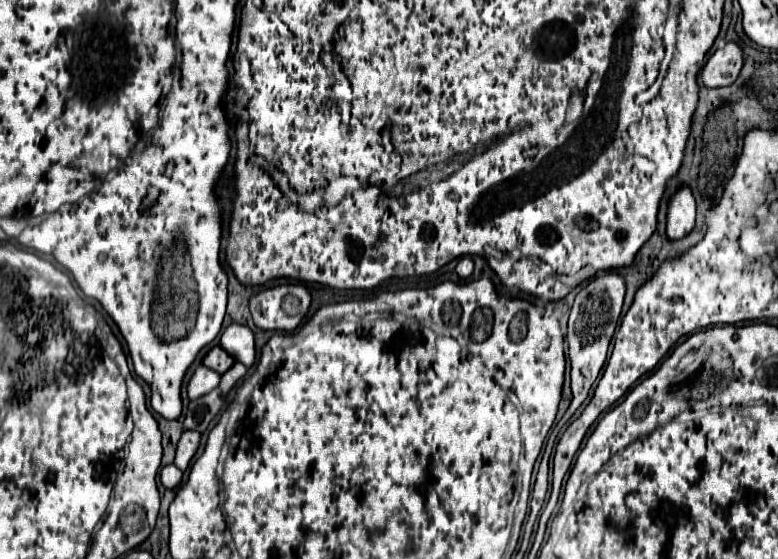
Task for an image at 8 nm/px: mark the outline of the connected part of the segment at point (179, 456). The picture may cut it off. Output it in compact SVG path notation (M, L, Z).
M184 431L180 443L178 443L178 451L176 451L176 461L174 465L180 471L186 471L186 467L190 465L190 459L196 455L200 447L200 433L198 431Z

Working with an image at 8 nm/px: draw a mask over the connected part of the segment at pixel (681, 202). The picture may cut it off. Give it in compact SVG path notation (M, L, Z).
M682 187L670 201L668 207L668 225L666 235L670 241L686 237L694 229L694 217L696 217L696 203L694 195L688 187Z

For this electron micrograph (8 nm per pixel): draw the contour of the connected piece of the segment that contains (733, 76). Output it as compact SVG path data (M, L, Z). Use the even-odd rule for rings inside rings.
M726 43L724 49L716 49L702 69L702 83L706 87L724 87L738 79L744 67L744 51L740 43Z

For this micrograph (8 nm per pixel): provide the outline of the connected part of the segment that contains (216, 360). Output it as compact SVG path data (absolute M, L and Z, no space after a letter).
M212 347L210 353L204 357L204 365L222 375L234 365L234 359L222 347Z

